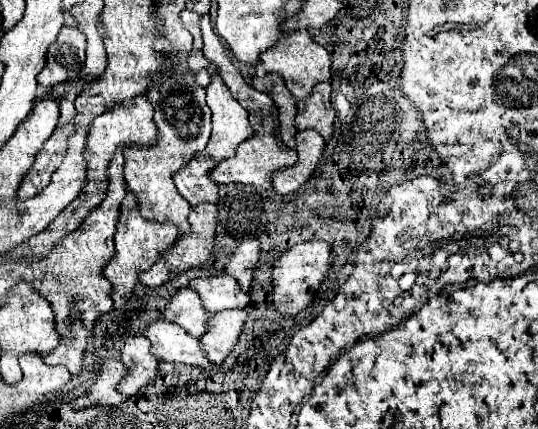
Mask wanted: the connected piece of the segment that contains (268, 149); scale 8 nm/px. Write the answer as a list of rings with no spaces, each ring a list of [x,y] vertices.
[[[202,16],[202,40],[204,40],[204,54],[206,58],[220,70],[228,90],[232,92],[232,96],[248,110],[250,114],[250,126],[254,128],[252,138],[244,140],[238,148],[236,154],[228,160],[222,160],[218,166],[214,166],[210,170],[210,178],[216,184],[228,184],[228,182],[240,182],[240,184],[250,184],[250,186],[260,186],[260,188],[272,188],[270,184],[270,176],[272,172],[280,170],[280,168],[288,168],[292,164],[296,164],[298,156],[296,150],[282,146],[282,142],[278,140],[278,130],[276,130],[276,106],[272,104],[272,98],[268,98],[264,92],[254,90],[250,84],[246,84],[244,76],[240,74],[240,70],[236,68],[234,60],[228,56],[222,40],[214,34],[212,26],[210,26],[210,16]]]

